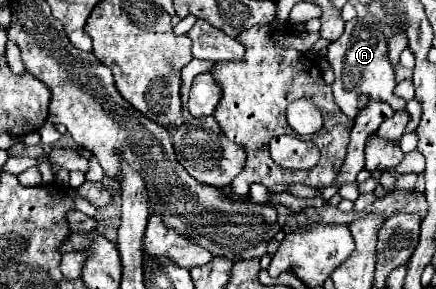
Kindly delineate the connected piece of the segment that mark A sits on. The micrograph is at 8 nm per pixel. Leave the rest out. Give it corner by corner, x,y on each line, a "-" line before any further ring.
355,17
347,23
345,33
333,41
327,49
327,59
333,67
335,73
335,83
333,83
333,97
335,103
339,103
339,109
355,121
359,113
359,95
367,93
371,99
381,99
387,101
395,109
405,109
405,101
401,97
393,95
395,89
395,71
389,61
389,49
387,49
387,39
377,23
371,23
363,17

